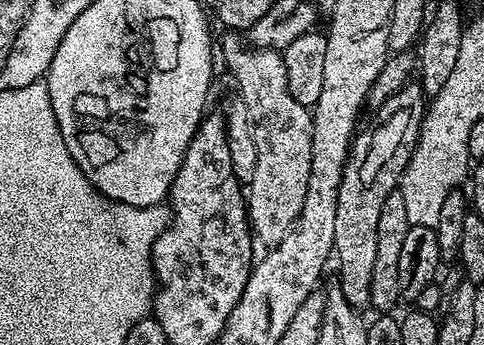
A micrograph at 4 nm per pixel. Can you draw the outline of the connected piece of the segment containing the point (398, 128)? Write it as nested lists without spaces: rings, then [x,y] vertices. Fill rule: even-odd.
[[[417,82],[404,84],[398,92],[388,96],[376,109],[377,121],[369,132],[369,149],[364,152],[360,146],[354,147],[350,151],[349,161],[345,164],[345,173],[337,191],[333,251],[335,264],[337,260],[338,266],[341,267],[339,283],[343,296],[358,310],[364,309],[371,298],[371,274],[375,270],[375,246],[379,246],[379,214],[383,214],[383,202],[387,202],[391,193],[398,191],[401,176],[405,173],[405,167],[409,165],[417,140],[421,137],[421,124],[425,121],[426,111],[425,89]]]

